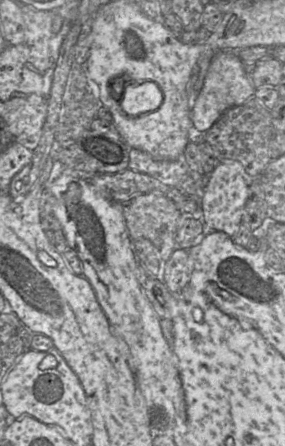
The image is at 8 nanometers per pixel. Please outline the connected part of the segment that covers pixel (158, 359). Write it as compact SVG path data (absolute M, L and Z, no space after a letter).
M62 172L58 176L53 179L49 179L49 185L45 188L43 193L43 214L52 214L61 224L63 233L65 235L66 241L70 249L76 251L80 261L82 262L83 268L83 277L87 279L89 284L91 285L96 298L107 317L112 329L114 332L119 335L127 344L129 349L129 354L132 360L133 371L138 382L141 393L145 399L147 406L159 406L166 414L168 418L168 424L171 425L171 429L173 426L173 422L185 422L186 420L186 403L184 398L184 391L182 388L181 380L179 377L179 372L176 364L176 357L172 351L172 346L170 346L163 336L161 326L160 326L160 318L156 314L153 306L151 305L149 299L147 298L144 290L142 289L138 278L137 278L137 266L139 264L138 258L134 251L133 240L130 237L128 229L125 224L125 220L122 213L122 204L113 202L102 196L99 192L97 192L89 183L89 181L80 179L75 177L67 172Z

